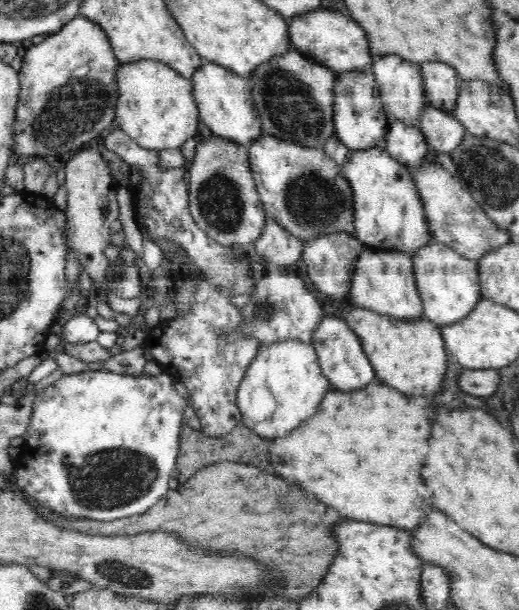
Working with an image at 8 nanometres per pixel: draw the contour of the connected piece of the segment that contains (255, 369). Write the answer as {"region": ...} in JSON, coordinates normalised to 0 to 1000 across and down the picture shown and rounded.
{"region":[[[570,554],[513,561],[497,570],[468,623],[459,630],[457,667],[466,679],[466,695],[489,711],[520,723],[530,715],[549,715],[572,703],[580,697],[580,689],[592,689],[607,672],[613,672],[611,662],[636,636],[636,626],[618,613],[613,584],[601,562],[588,562]]]}

